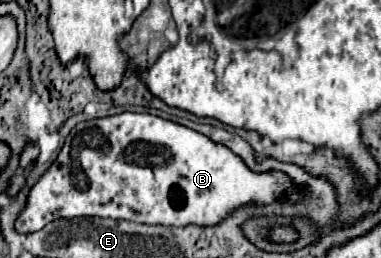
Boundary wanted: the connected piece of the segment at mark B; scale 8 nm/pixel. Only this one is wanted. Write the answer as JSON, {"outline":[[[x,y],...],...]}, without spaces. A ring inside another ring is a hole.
{"outline":[[[124,111],[120,115],[78,123],[70,131],[52,167],[32,187],[26,209],[16,219],[16,231],[32,233],[42,229],[46,223],[62,217],[112,217],[166,227],[212,227],[222,223],[232,211],[240,207],[264,207],[272,201],[298,203],[304,195],[306,189],[296,185],[284,171],[256,173],[226,145],[216,143],[194,129],[150,113]]]}

